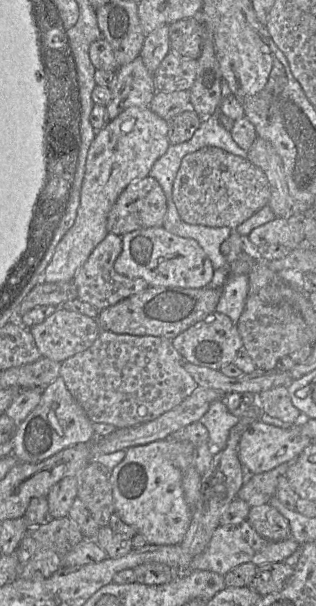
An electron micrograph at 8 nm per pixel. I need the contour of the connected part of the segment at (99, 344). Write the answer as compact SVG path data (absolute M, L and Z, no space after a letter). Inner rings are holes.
M101 331L88 349L61 363L60 377L92 423L127 428L158 418L194 392L198 386L184 369L183 361L167 338Z

